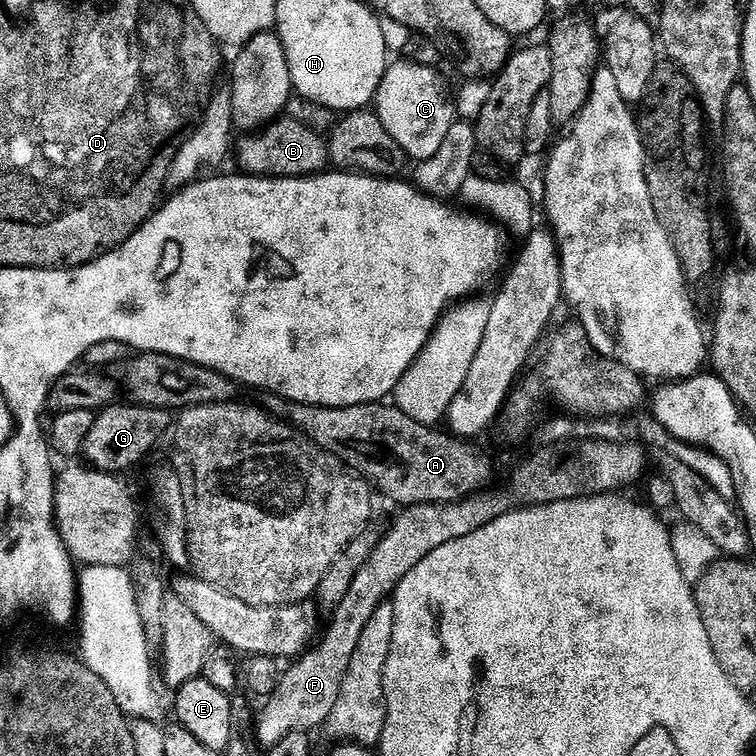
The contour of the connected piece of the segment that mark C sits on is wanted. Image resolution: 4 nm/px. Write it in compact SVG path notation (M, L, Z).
M400 58L397 64L396 61L389 63L380 89L376 92L376 117L382 126L386 126L386 134L402 146L405 157L412 159L413 156L416 162L434 158L450 126L458 120L453 93L448 93L448 84L438 73L436 68L418 66L407 58Z

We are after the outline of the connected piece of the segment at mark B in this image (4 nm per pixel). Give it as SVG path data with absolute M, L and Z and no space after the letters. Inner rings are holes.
M281 118L273 120L263 130L255 134L248 134L243 137L244 141L239 141L238 147L234 152L234 160L240 163L239 171L250 176L271 176L275 179L298 178L299 176L318 176L329 167L330 157L328 154L328 141L321 133L309 130L302 126L294 118Z

